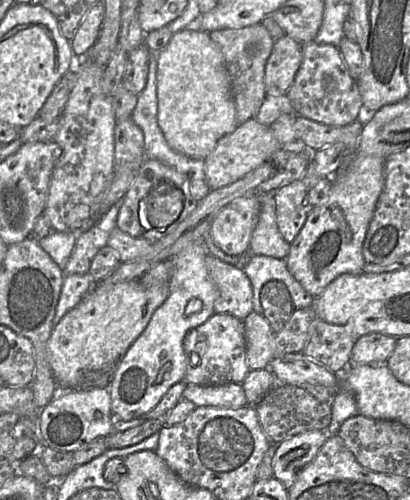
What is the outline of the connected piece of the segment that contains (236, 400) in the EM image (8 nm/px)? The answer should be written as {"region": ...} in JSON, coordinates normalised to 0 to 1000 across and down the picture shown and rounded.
{"region":[[[451,766],[446,796],[468,802],[478,814],[588,816],[605,810],[588,766],[505,772]]]}

